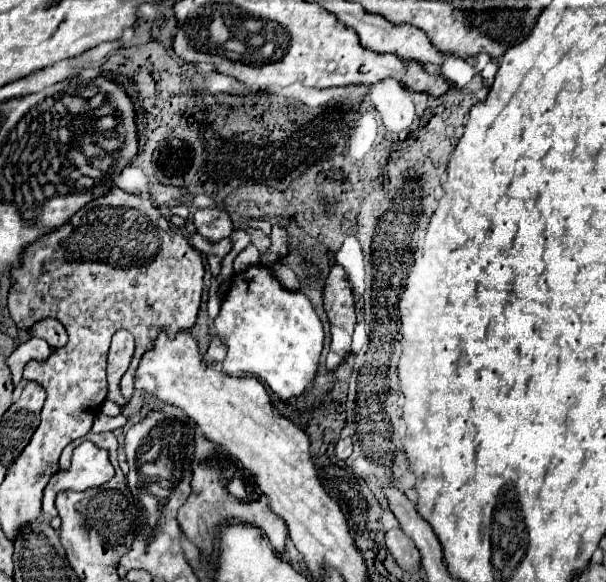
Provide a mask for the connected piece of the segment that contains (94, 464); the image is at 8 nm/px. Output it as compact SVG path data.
M84 441L76 447L72 455L70 471L58 471L52 475L50 483L44 489L42 511L46 519L56 517L54 499L62 489L90 489L108 483L114 477L114 467L108 461L108 453L98 449L92 441Z

